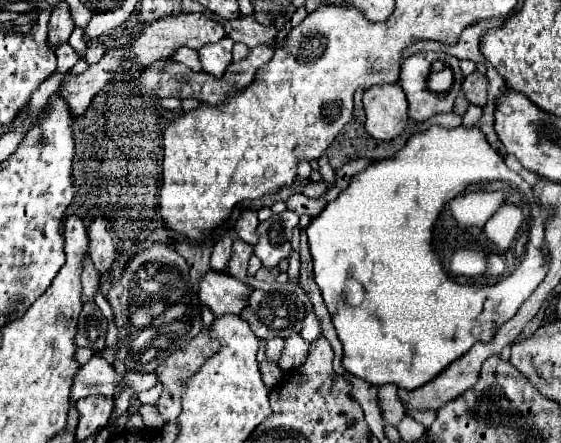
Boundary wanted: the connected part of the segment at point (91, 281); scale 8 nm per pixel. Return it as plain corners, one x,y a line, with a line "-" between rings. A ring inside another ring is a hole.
90,258
84,260
84,270
82,270
82,300
90,302
94,300
94,294
100,290
100,274
96,272
94,264
90,262

